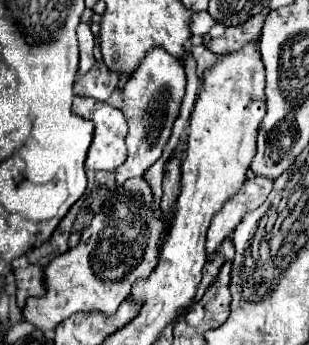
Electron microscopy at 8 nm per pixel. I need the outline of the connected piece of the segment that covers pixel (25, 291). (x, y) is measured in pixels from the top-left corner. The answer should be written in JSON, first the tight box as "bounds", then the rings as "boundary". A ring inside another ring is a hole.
{"bounds":[16,265,44,309],"boundary":[[[28,265],[24,269],[18,269],[16,271],[16,281],[18,281],[16,301],[18,301],[20,309],[26,305],[26,299],[30,295],[42,295],[42,291],[44,291],[42,267],[38,267],[38,265]]]}

